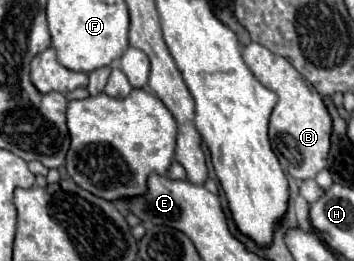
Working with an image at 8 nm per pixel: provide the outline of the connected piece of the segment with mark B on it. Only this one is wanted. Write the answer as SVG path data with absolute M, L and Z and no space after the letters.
M252 42L242 48L242 56L252 74L272 92L278 94L278 102L270 116L270 142L286 174L296 180L314 178L328 166L332 118L324 106L320 94L302 78L302 74L282 56L272 54L268 48Z

